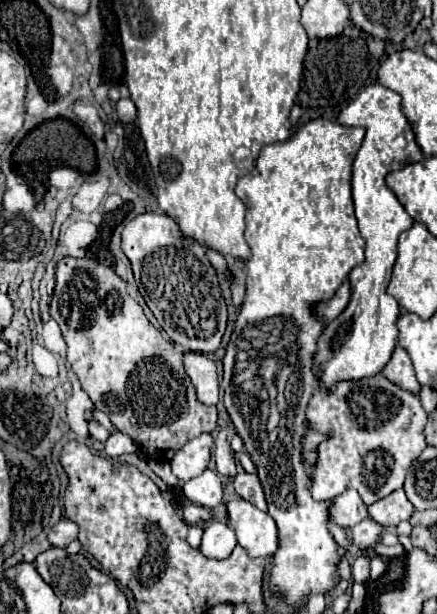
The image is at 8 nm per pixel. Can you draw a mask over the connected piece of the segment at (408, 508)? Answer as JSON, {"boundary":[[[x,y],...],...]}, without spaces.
{"boundary":[[[403,488],[391,492],[389,496],[373,502],[369,506],[369,516],[385,528],[397,526],[401,520],[409,520],[411,514],[413,514],[413,506],[407,500]]]}

